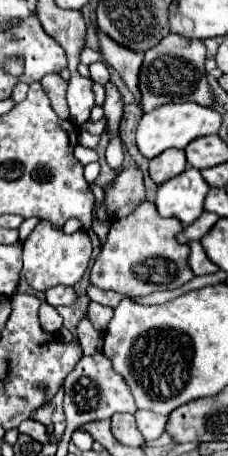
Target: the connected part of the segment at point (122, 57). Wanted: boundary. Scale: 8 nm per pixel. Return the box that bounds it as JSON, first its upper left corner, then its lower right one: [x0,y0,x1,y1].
[96,28,144,100]

